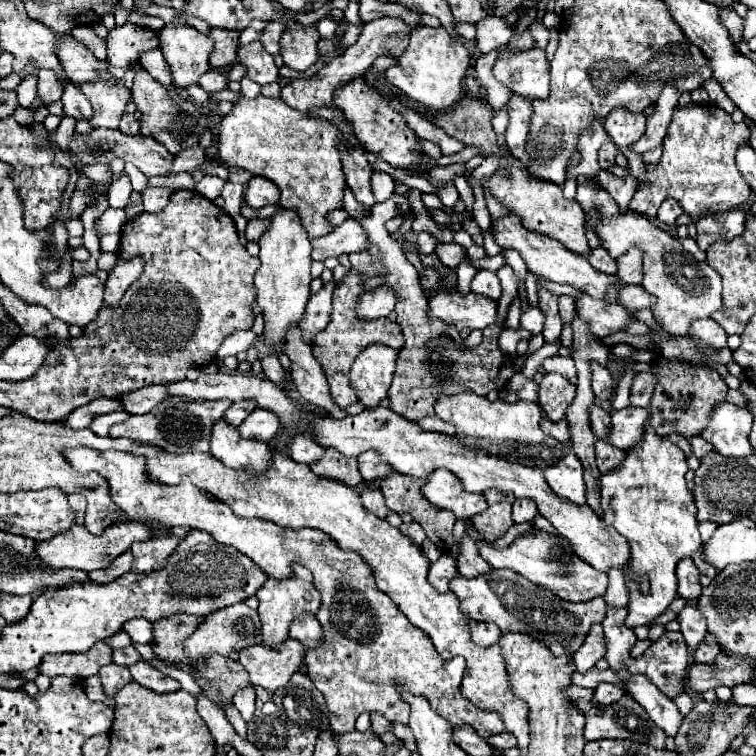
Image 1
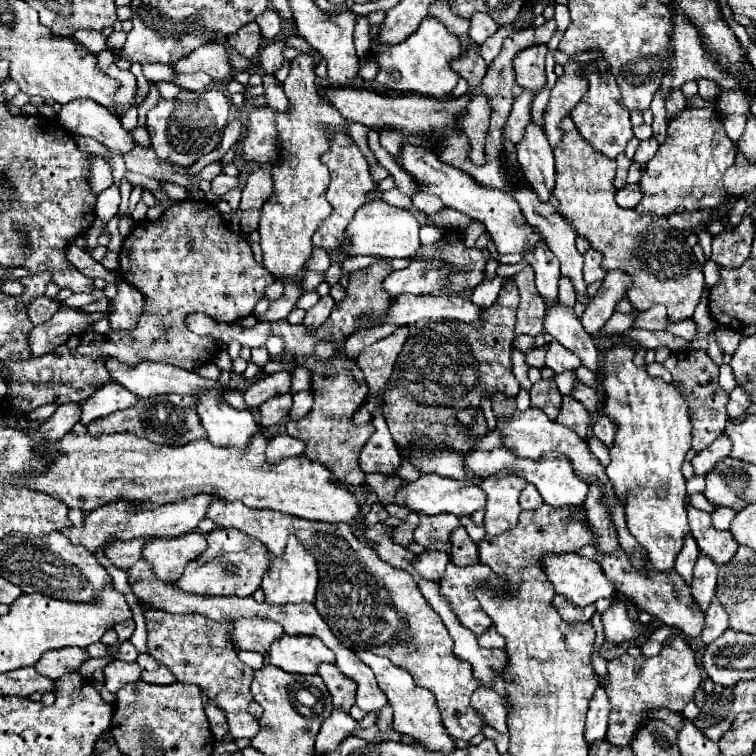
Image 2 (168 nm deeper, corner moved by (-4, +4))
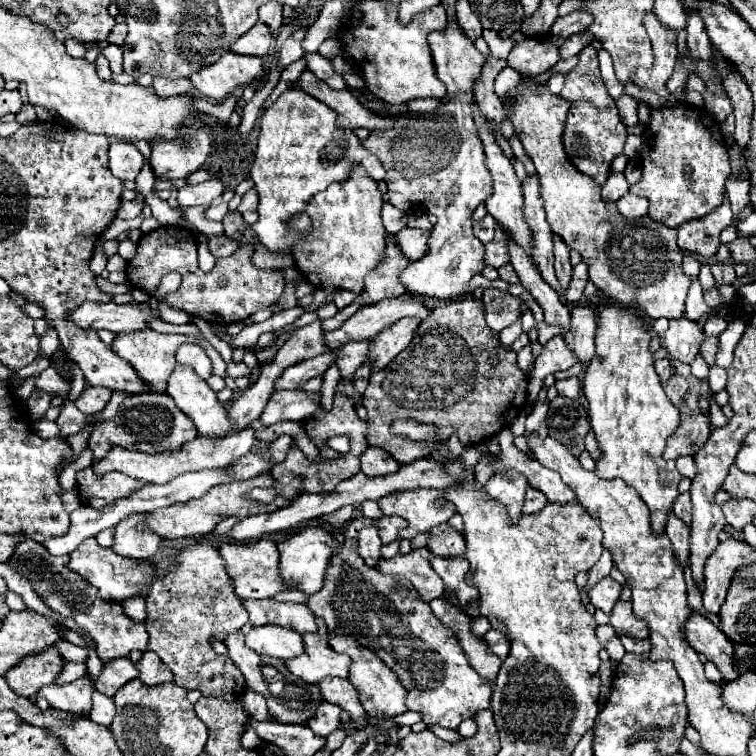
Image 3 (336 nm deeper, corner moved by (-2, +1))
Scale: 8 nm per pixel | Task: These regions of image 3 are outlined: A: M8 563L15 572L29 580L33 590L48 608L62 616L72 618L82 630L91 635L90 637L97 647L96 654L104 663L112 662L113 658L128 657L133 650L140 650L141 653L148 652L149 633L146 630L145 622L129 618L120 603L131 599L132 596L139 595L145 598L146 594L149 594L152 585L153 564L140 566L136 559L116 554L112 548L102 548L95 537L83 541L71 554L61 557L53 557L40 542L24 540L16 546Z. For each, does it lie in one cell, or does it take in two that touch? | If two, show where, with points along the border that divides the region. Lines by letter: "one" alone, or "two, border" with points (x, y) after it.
A: two, border (68, 554), (65, 561), (67, 568), (90, 584), (103, 600), (115, 600), (119, 603)

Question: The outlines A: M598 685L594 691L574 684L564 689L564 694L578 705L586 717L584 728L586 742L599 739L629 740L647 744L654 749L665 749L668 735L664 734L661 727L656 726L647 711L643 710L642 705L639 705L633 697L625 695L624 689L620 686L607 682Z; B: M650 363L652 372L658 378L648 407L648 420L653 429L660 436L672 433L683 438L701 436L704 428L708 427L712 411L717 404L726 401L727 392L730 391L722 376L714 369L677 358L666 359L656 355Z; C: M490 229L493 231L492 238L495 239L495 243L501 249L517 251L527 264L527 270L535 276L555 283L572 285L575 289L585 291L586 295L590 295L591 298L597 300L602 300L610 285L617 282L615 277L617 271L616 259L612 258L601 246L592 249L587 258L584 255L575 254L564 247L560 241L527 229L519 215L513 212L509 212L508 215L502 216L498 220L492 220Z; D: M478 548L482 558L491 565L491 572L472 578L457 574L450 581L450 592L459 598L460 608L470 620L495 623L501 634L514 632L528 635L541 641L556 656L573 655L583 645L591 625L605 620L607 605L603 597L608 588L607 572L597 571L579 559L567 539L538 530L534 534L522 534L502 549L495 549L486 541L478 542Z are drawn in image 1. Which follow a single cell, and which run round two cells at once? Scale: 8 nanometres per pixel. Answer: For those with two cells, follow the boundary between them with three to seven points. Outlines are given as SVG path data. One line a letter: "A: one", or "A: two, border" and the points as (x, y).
A: two, border (593, 691), (592, 700), (597, 707), (606, 707), (612, 702), (619, 700), (624, 694)
B: one
C: two, border (586, 258), (597, 270), (606, 274), (614, 273)
D: two, border (492, 568), (506, 567), (515, 570), (571, 602), (582, 602), (594, 596), (602, 597)

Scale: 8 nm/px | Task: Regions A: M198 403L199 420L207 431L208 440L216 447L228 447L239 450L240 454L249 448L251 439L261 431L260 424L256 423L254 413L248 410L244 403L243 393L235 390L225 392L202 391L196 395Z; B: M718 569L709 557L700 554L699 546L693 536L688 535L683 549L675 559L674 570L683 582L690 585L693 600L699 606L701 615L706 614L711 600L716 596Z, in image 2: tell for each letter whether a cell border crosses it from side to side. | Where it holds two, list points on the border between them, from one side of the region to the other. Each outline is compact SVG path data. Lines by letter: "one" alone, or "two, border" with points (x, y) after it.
A: two, border (221, 393), (218, 396), (231, 406), (247, 410)
B: two, border (700, 554), (694, 563), (690, 584)

